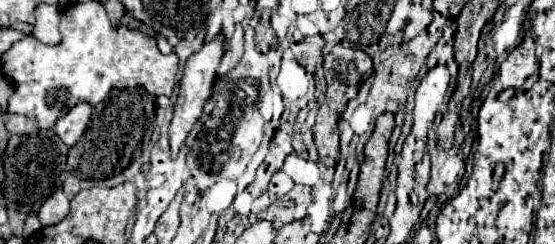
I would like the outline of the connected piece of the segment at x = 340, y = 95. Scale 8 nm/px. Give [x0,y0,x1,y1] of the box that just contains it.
[314,44,372,166]

